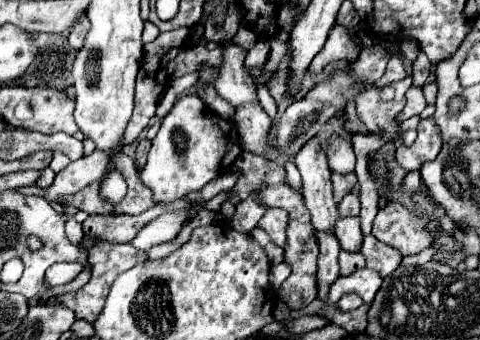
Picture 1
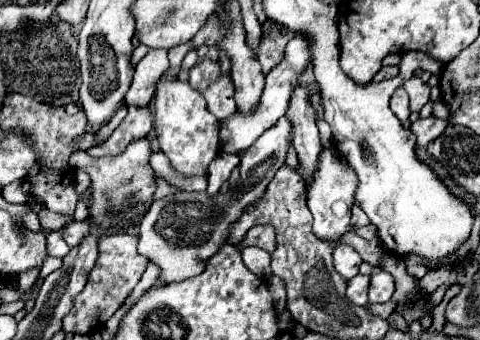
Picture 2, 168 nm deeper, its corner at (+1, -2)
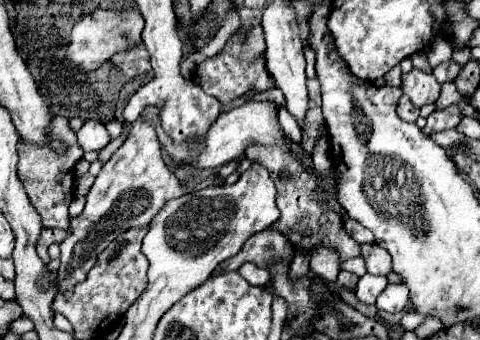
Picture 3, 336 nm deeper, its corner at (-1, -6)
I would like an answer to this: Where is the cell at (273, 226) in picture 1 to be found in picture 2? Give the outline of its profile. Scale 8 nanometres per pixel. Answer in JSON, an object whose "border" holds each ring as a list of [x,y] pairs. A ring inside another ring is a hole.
{"border":[[[271,224],[253,226],[253,228],[249,228],[243,242],[239,244],[239,248],[243,248],[243,246],[259,246],[267,252],[273,252],[273,248],[275,248],[275,230],[271,228]]]}

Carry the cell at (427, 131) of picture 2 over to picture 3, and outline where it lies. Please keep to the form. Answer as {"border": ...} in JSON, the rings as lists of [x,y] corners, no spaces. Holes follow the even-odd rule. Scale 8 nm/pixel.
{"border":[[[447,106],[445,110],[435,110],[427,118],[427,126],[423,128],[423,132],[431,134],[431,132],[447,130],[447,128],[457,128],[461,118],[463,118],[463,112],[459,110],[459,106]]]}

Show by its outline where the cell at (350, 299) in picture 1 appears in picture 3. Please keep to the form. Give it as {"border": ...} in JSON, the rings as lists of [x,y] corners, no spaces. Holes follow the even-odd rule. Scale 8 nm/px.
{"border":[[[365,274],[365,276],[361,276],[355,294],[357,294],[357,298],[359,298],[361,302],[365,302],[365,304],[375,304],[377,296],[385,290],[385,286],[387,286],[387,278],[385,278],[385,276]]]}

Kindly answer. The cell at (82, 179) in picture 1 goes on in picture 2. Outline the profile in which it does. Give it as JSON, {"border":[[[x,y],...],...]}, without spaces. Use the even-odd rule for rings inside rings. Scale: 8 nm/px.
{"border":[[[127,106],[127,116],[125,120],[113,130],[109,140],[105,140],[99,146],[89,148],[89,156],[103,158],[103,156],[117,156],[121,154],[133,140],[145,138],[153,126],[153,116],[151,116],[151,106],[139,108],[139,106]]]}

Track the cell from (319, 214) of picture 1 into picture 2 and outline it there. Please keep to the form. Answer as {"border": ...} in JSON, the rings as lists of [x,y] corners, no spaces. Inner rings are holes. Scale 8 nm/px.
{"border":[[[299,86],[291,96],[291,106],[287,110],[287,116],[293,120],[293,146],[297,150],[299,158],[299,174],[305,180],[305,186],[309,188],[313,182],[313,174],[319,166],[319,156],[323,152],[323,144],[319,138],[319,130],[315,124],[313,108],[309,106],[307,92]]]}

